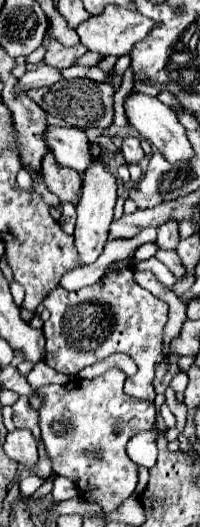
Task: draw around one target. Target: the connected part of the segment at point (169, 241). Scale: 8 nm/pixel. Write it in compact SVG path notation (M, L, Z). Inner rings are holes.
M168 221L157 227L156 243L159 248L177 248L179 244L178 223Z

